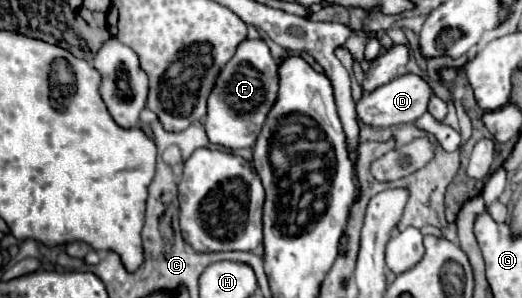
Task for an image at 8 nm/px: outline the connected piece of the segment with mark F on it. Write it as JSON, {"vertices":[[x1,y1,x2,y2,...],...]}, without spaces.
{"vertices":[[244,40,230,62,222,68,216,86,208,98,206,134,212,144,226,148,252,148,268,110,278,94,278,64,264,40]]}

